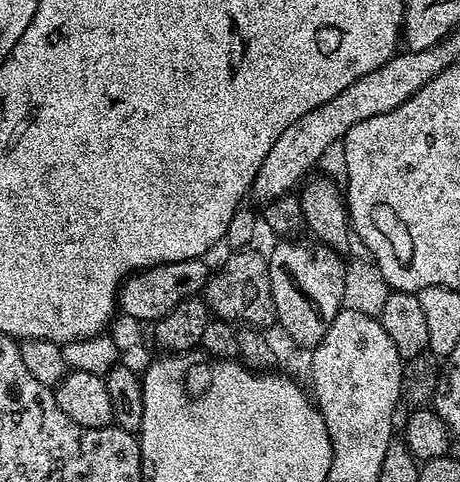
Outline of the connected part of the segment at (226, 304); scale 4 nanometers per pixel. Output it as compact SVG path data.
M236 250L232 257L221 266L220 272L213 271L204 286L202 299L208 305L213 317L240 326L251 326L265 329L276 323L274 298L270 294L270 278L268 277L268 261L256 250Z

